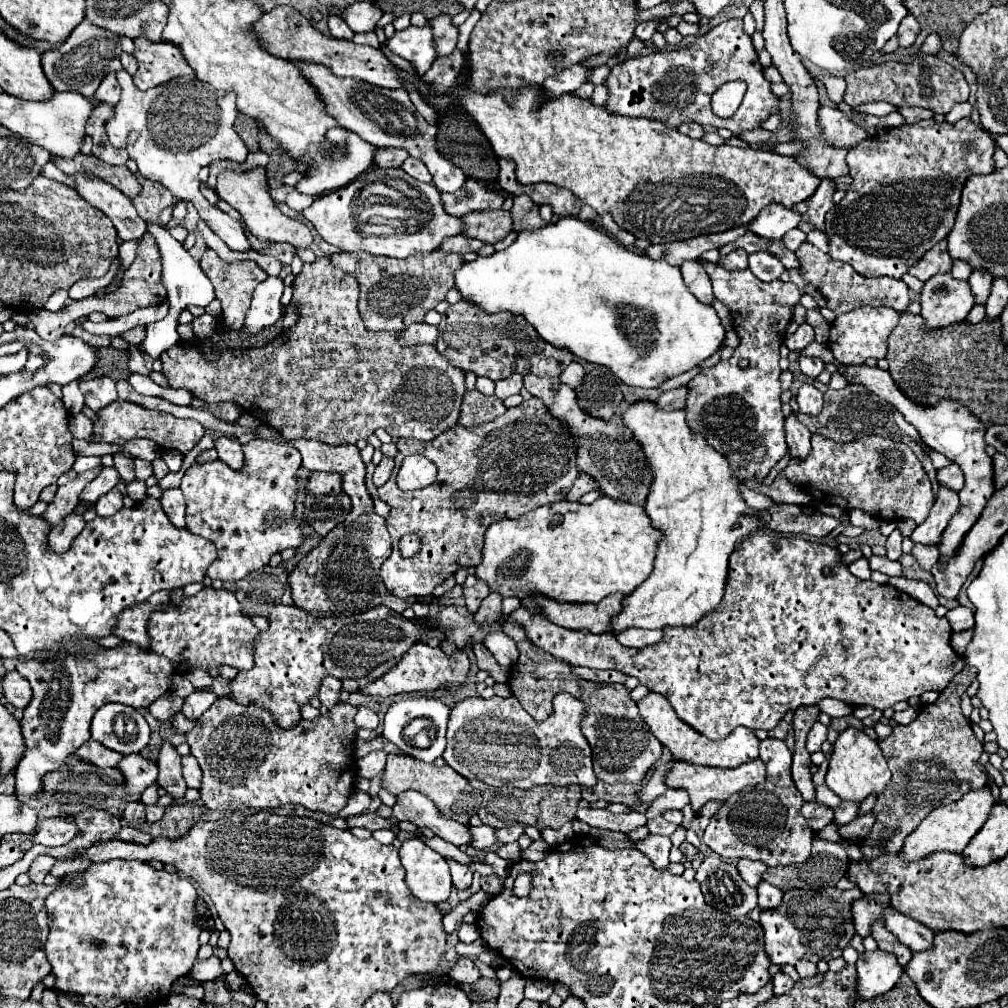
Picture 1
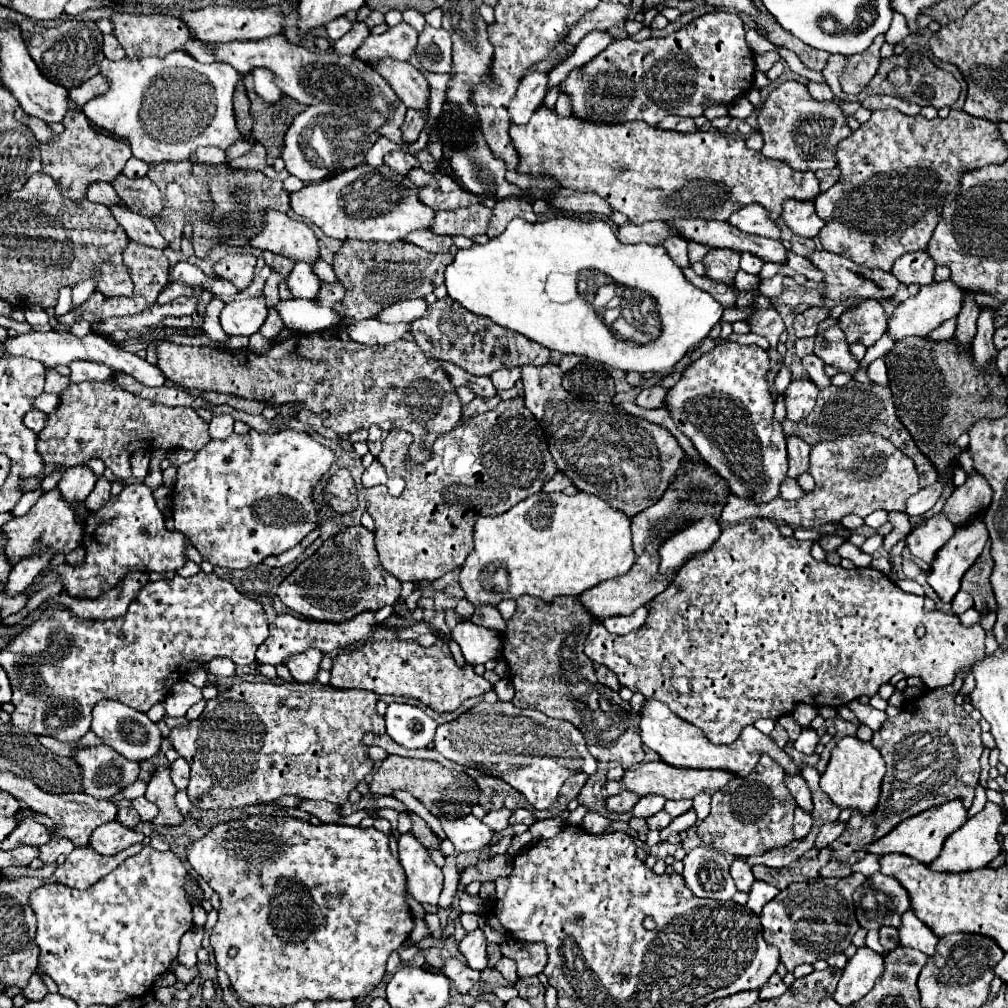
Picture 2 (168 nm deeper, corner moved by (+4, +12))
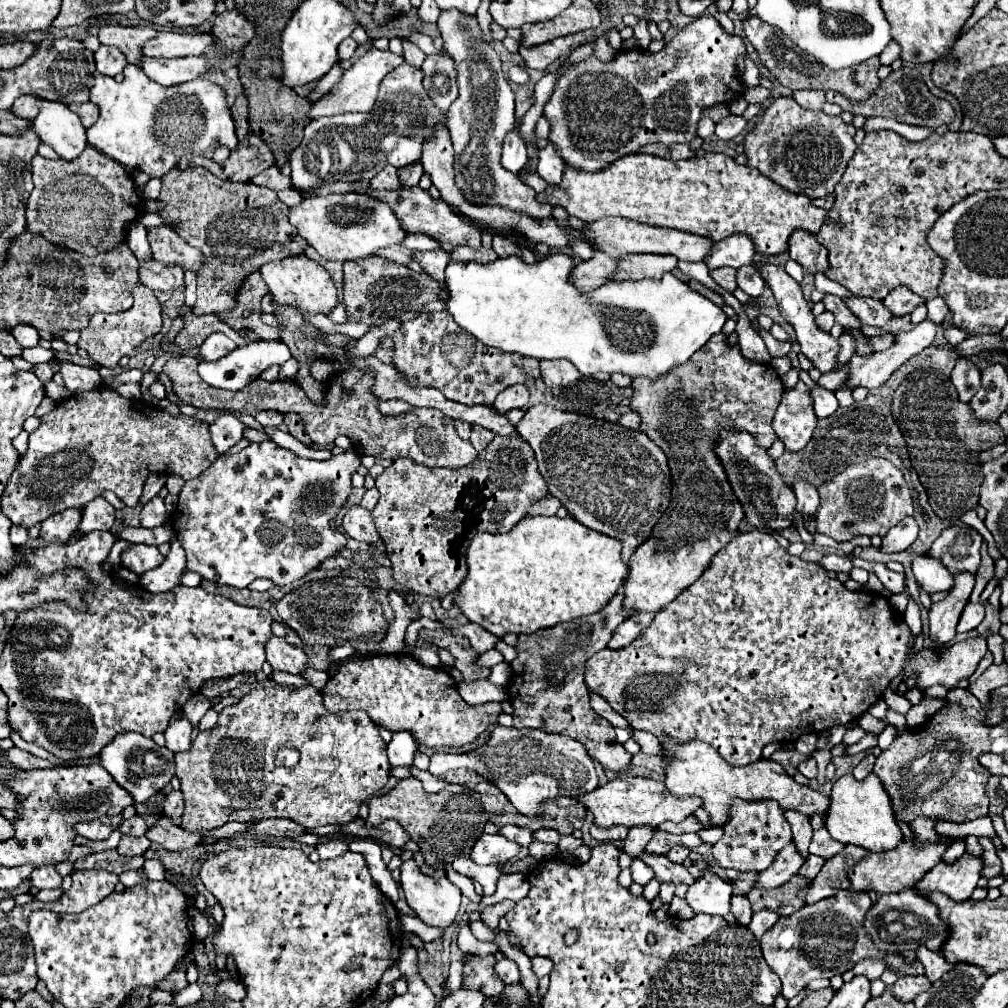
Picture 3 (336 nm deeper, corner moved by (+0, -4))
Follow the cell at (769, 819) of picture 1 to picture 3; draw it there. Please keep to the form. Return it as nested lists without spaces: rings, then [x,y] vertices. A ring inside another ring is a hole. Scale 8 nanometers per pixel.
[[[735,798],[729,818],[723,824],[723,836],[711,846],[713,860],[723,868],[735,868],[741,872],[761,872],[769,868],[779,850],[791,842],[791,824],[785,818],[777,800],[741,800]]]

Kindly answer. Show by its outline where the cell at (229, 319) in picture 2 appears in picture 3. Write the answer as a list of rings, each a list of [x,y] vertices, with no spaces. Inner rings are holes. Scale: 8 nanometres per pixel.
[[[217,332],[217,334],[211,334],[205,338],[199,352],[201,352],[203,360],[217,360],[217,358],[223,358],[225,354],[233,352],[233,348],[229,348],[229,338],[225,334]]]

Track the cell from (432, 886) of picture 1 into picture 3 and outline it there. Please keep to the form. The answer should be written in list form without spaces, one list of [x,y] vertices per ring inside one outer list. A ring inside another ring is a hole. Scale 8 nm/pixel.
[[[405,860],[401,864],[401,886],[407,904],[425,924],[439,928],[453,924],[461,904],[461,890],[445,876],[431,878],[419,870],[415,860]]]

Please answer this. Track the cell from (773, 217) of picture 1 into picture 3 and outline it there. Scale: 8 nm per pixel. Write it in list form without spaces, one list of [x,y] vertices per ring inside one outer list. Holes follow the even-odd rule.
[[[733,234],[733,236],[729,236],[729,238],[725,238],[713,246],[705,264],[711,270],[721,268],[721,266],[741,268],[745,264],[751,264],[753,256],[755,256],[753,238],[749,238],[745,234]]]

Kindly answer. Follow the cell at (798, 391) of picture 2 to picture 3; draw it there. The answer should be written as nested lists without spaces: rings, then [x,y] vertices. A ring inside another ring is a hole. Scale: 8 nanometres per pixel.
[[[797,382],[793,390],[787,390],[773,418],[773,430],[783,440],[785,448],[797,452],[811,440],[817,416],[813,410],[813,398],[805,382]]]

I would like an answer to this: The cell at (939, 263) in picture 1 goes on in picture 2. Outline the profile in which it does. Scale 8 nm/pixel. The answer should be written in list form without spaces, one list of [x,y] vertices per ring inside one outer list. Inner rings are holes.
[[[927,252],[905,254],[893,264],[893,270],[891,270],[891,274],[905,286],[909,286],[909,284],[919,284],[919,286],[931,284],[933,272],[935,272],[935,266],[933,266],[933,260],[929,258]]]

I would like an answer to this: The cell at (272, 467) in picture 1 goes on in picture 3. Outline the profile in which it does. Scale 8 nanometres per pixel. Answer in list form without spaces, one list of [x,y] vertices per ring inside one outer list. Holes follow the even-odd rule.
[[[271,440],[259,442],[259,444],[253,442],[245,450],[241,450],[239,454],[221,454],[221,456],[217,456],[215,462],[203,472],[203,476],[197,476],[197,478],[185,482],[185,486],[181,488],[181,494],[179,494],[179,504],[177,504],[177,510],[175,510],[173,528],[175,528],[177,538],[179,538],[185,554],[187,554],[187,568],[191,572],[197,572],[205,580],[211,580],[215,584],[235,586],[235,588],[247,588],[257,578],[269,578],[277,586],[285,586],[285,584],[291,584],[299,578],[303,578],[309,570],[317,568],[325,558],[335,556],[337,550],[345,546],[345,536],[333,526],[333,520],[335,520],[337,512],[341,510],[341,506],[345,504],[347,496],[351,494],[351,474],[359,468],[359,464],[361,464],[361,458],[355,450],[347,450],[343,454],[337,454],[337,456],[329,458],[329,460],[309,460],[309,458],[299,458],[291,450],[285,450],[285,448],[277,446]]]

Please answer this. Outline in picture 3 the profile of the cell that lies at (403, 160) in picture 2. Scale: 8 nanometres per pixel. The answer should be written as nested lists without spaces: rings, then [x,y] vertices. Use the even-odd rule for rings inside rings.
[[[385,166],[377,176],[371,178],[373,190],[393,190],[393,188],[399,188],[399,184],[401,184],[401,180],[397,174],[397,168],[393,168],[393,166]]]

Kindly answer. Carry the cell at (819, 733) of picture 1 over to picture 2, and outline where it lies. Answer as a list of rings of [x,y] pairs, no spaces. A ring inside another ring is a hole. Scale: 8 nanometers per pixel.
[[[805,728],[801,732],[801,736],[795,740],[795,748],[803,754],[815,754],[815,748],[817,748],[817,742],[819,742],[819,736],[813,728]]]

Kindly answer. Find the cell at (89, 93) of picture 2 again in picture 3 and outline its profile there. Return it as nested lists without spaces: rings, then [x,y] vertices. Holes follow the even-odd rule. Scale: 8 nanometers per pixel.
[[[73,102],[73,104],[69,104],[69,108],[79,114],[79,118],[81,118],[81,122],[83,122],[85,128],[89,128],[99,118],[99,106],[93,104],[93,102],[85,102],[85,104]]]

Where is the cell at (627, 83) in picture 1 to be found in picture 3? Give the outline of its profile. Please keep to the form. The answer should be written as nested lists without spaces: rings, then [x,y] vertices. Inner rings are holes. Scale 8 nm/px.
[[[699,16],[697,20],[693,20],[689,26],[685,26],[683,30],[677,32],[677,36],[659,52],[659,54],[651,54],[649,50],[643,50],[643,48],[635,48],[635,50],[621,50],[617,54],[617,58],[613,62],[607,62],[607,64],[601,64],[597,58],[589,56],[585,62],[581,64],[575,64],[571,66],[557,82],[555,90],[553,90],[553,96],[549,100],[549,104],[545,106],[545,112],[543,116],[549,120],[551,124],[551,136],[549,140],[557,144],[559,152],[561,152],[561,158],[565,160],[565,164],[569,166],[575,166],[575,168],[581,168],[581,170],[589,170],[589,172],[595,172],[595,170],[601,170],[605,168],[605,164],[611,164],[613,160],[625,156],[625,154],[631,154],[631,152],[637,152],[641,146],[649,144],[649,142],[663,142],[663,144],[673,144],[673,142],[691,142],[695,138],[695,132],[697,132],[697,122],[701,118],[701,112],[703,108],[709,108],[709,106],[715,106],[715,104],[729,104],[729,102],[735,102],[739,96],[745,94],[743,90],[743,82],[741,78],[737,76],[737,68],[735,68],[735,62],[739,56],[743,56],[747,50],[745,50],[745,42],[741,36],[737,34],[727,34],[725,28],[713,18],[713,16]]]

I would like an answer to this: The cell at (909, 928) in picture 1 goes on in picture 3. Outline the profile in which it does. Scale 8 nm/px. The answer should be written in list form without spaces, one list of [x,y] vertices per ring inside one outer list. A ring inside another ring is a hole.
[[[919,946],[915,954],[917,954],[917,960],[925,966],[925,976],[927,976],[929,982],[939,980],[939,978],[941,978],[945,972],[949,972],[949,968],[953,966],[953,964],[949,964],[949,962],[941,956],[941,952],[933,952],[933,950],[925,948],[925,946]]]

